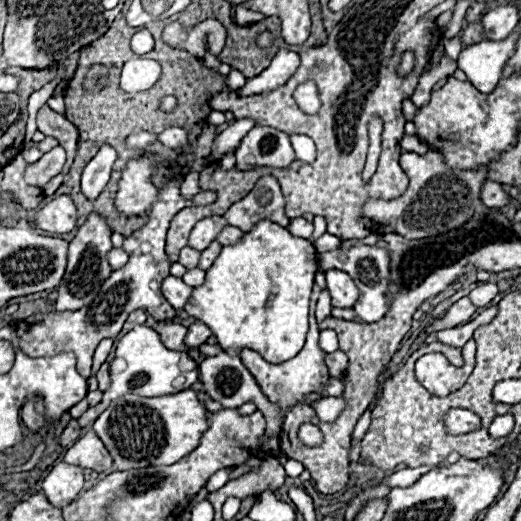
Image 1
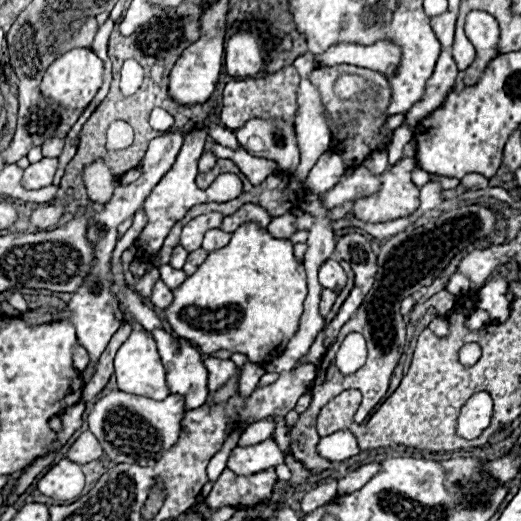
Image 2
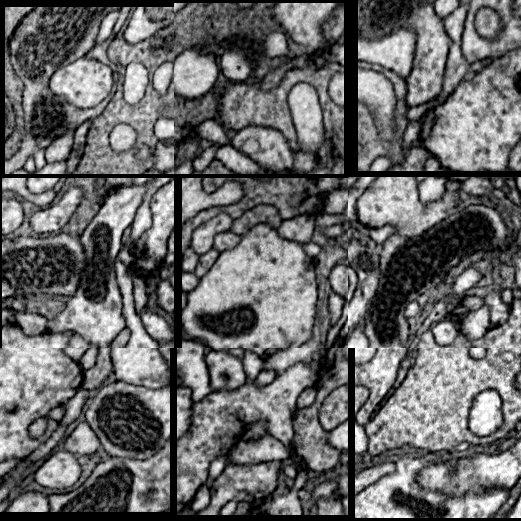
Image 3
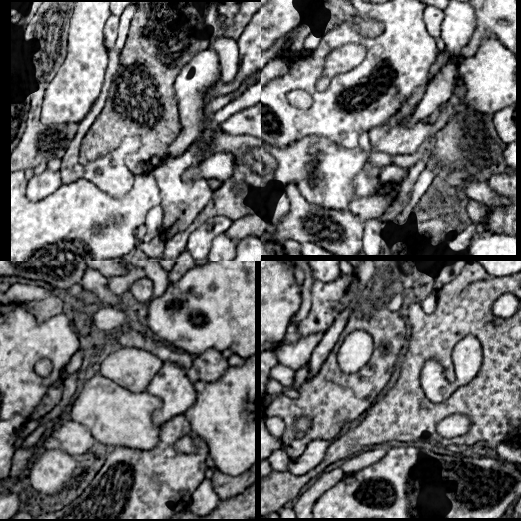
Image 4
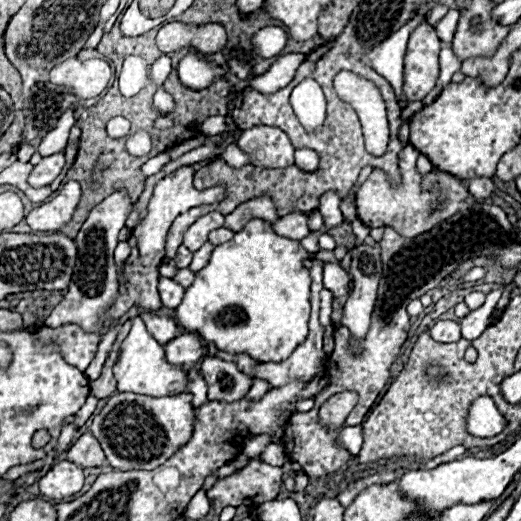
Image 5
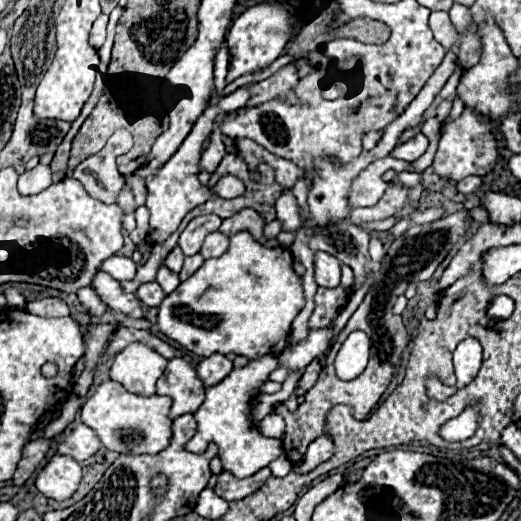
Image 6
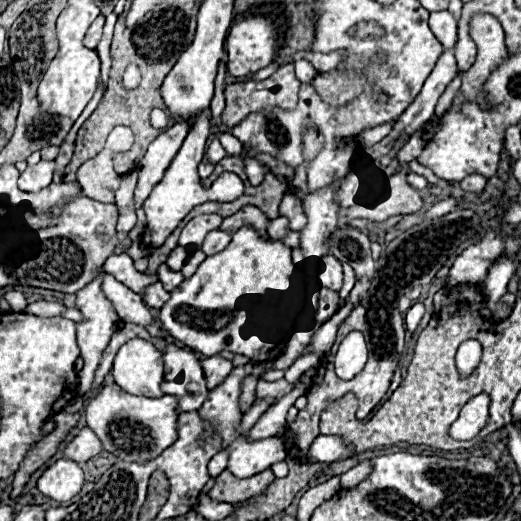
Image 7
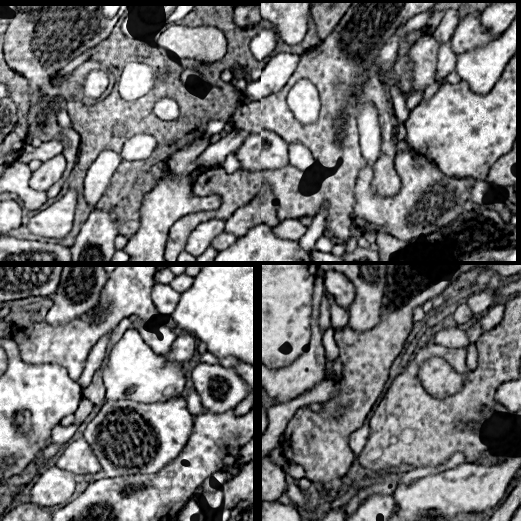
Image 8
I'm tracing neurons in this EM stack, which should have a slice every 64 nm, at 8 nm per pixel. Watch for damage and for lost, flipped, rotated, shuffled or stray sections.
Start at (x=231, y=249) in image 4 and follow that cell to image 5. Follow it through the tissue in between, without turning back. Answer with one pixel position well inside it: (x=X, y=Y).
(x=220, y=236)

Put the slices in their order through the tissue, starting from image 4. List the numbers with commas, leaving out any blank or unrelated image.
4, 6, 7, 2, 3, 5, 8, 1

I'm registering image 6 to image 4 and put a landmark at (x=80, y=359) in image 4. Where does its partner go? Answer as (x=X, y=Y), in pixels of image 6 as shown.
(x=86, y=361)

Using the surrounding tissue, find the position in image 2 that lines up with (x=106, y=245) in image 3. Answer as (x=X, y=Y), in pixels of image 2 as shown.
(x=104, y=241)

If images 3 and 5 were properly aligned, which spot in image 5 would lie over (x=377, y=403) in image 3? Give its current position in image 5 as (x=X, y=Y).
(x=370, y=406)

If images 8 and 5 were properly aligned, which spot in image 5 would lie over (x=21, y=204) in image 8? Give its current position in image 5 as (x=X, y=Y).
(x=21, y=198)

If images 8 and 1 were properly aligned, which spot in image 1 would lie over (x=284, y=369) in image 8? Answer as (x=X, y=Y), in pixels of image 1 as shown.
(x=283, y=365)

